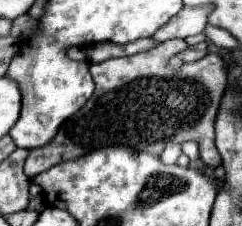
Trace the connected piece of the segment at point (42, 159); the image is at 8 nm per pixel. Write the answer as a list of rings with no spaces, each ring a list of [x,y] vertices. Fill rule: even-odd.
[[[164,42],[134,56],[90,64],[90,74],[96,84],[92,98],[80,108],[80,112],[66,120],[46,146],[30,150],[24,162],[26,176],[34,178],[64,158],[74,160],[84,152],[110,144],[128,144],[134,150],[160,154],[164,138],[178,142],[196,140],[200,144],[202,162],[212,168],[220,166],[222,158],[214,146],[214,120],[224,94],[222,58],[218,54],[206,54],[202,60],[184,64],[178,72],[172,72],[166,66],[168,56],[170,42]]]

